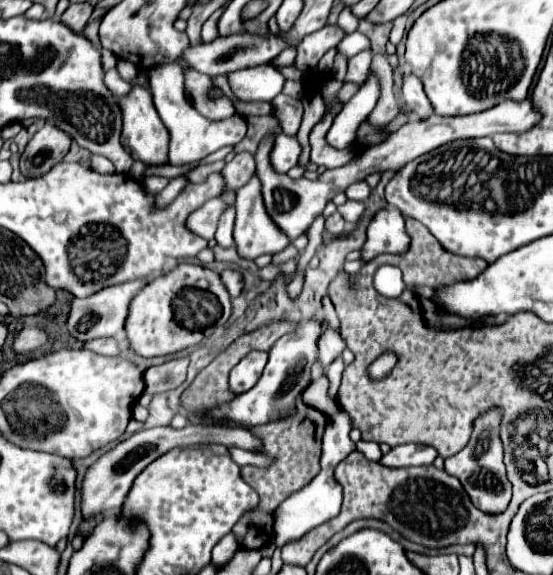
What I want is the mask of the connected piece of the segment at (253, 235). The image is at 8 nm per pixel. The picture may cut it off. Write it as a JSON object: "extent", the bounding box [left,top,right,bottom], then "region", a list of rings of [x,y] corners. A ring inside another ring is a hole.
{"extent":[233,176,289,260],"region":[[[253,176],[253,180],[247,186],[237,190],[235,210],[237,210],[237,216],[235,216],[233,238],[235,238],[235,248],[241,258],[255,260],[261,254],[277,254],[289,244],[287,236],[283,236],[283,232],[279,232],[279,228],[275,228],[275,224],[271,224],[271,218],[267,216],[267,212],[263,208],[263,198],[259,192],[259,178],[257,176]]]}

